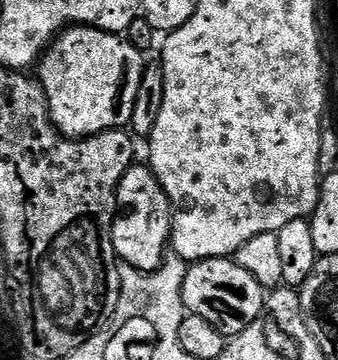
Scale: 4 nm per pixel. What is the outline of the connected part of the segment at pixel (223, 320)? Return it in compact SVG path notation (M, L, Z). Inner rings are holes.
M235 258L204 259L201 263L189 266L182 285L182 297L185 308L191 314L210 321L214 329L218 329L225 337L231 337L245 331L258 316L264 314L266 289L258 281L254 281L254 277L250 277L250 273L246 273L246 269L242 269L242 265L238 265Z

